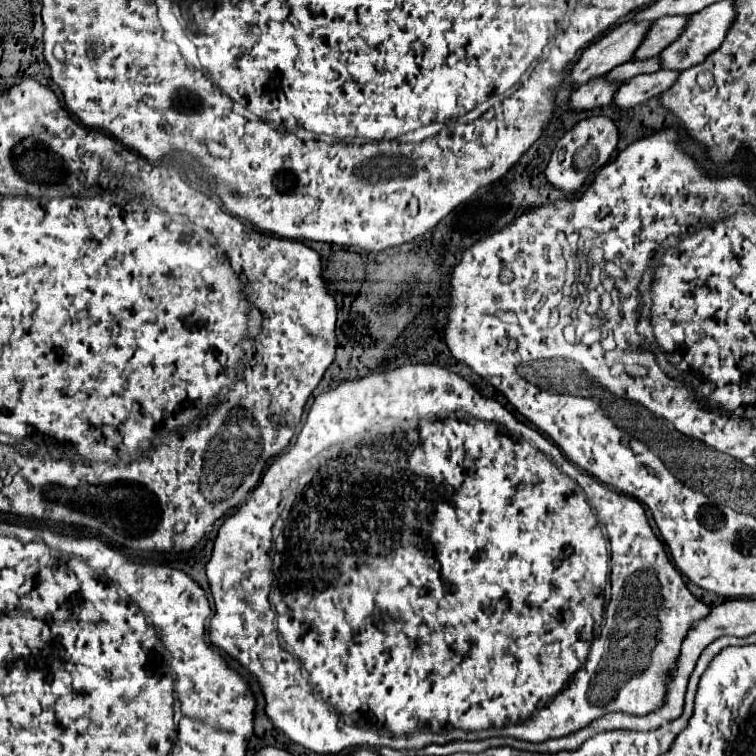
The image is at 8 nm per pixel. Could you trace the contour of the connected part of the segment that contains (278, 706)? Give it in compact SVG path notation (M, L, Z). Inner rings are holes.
M407 364L407 366L399 366L395 370L385 370L385 372L373 372L369 376L363 376L363 378L357 378L357 380L347 380L343 384L339 384L337 388L331 388L319 396L315 396L315 402L307 414L307 424L303 424L303 430L301 434L297 436L297 442L291 450L283 452L279 458L275 458L275 462L267 468L267 472L261 476L259 484L253 488L248 499L244 502L243 506L239 507L239 510L235 514L231 514L223 526L219 528L219 534L215 538L215 546L213 546L213 554L211 554L211 560L207 562L207 578L209 578L209 586L211 586L211 594L213 594L213 600L215 600L215 616L211 618L209 624L209 639L213 646L217 646L219 650L223 650L227 656L231 656L233 660L237 660L261 686L261 692L265 696L265 714L267 718L273 722L275 728L283 730L295 744L301 744L301 746L307 746L307 750L315 752L315 754L337 754L337 748L339 752L349 748L349 746L373 746L373 748L393 748L393 750L419 750L419 748L425 748L429 744L447 744L451 740L481 740L481 738L493 738L493 736L511 736L511 738L519 738L519 740L527 740L527 742L543 742L543 740L551 740L551 738L561 738L561 736L569 736L585 726L589 726L593 720L609 714L609 712L625 712L625 714L633 714L633 716L647 716L655 710L661 708L661 704L665 702L665 696L667 696L667 686L669 686L669 678L673 676L675 668L677 668L677 656L681 654L681 640L685 640L685 636L689 634L689 628L693 628L693 624L705 616L709 616L711 608L707 604L703 604L701 600L697 600L685 586L683 582L683 576L681 572L669 562L665 550L663 550L663 544L657 540L657 536L653 534L649 522L647 522L647 516L645 516L645 510L643 506L635 500L635 498L629 498L627 494L621 494L617 490L611 490L607 486L601 486L601 482L597 482L595 478L591 478L587 472L581 472L577 466L573 466L563 454L561 450L549 442L545 436L541 436L537 430L531 430L527 428L525 424L521 424L507 408L503 408L499 402L491 400L491 398L485 398L481 392L477 392L465 378L453 374L453 372L447 372L445 368L437 366L437 364ZM445 412L453 412L453 416L427 416L427 414L445 414ZM485 420L489 422L499 422L503 420L503 424L507 426L507 420L511 420L511 432L517 432L521 434L523 438L527 438L531 444L525 444L525 440L521 440L521 436L509 436L509 432L505 432L505 428L501 428L501 424L485 424ZM589 490L597 490L597 504L595 500L591 498L593 494L589 494ZM553 548L561 548L561 556L565 556L565 564L553 564ZM607 582L611 582L611 594L605 596L605 588L607 588ZM589 656L589 660L597 660L599 664L595 664L593 668L583 668L585 666L586 657ZM445 730L465 730L465 732L455 732L455 738L449 738L449 740L439 740L437 734L431 734L431 732L445 732Z

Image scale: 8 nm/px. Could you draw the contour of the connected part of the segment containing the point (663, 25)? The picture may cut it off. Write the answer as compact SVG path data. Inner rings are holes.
M665 16L663 20L657 20L647 32L641 48L635 52L635 58L659 56L661 48L667 48L671 40L677 40L677 36L681 36L685 20L689 20L689 16Z

